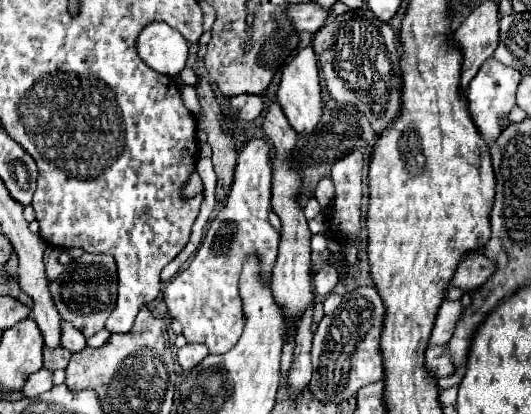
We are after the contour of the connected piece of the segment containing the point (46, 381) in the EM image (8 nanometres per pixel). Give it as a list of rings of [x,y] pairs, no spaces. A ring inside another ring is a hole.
[[[40,368],[38,372],[34,372],[34,374],[28,378],[22,394],[28,396],[28,398],[34,398],[34,396],[38,396],[38,394],[42,394],[42,392],[48,392],[52,386],[54,386],[52,370]]]

